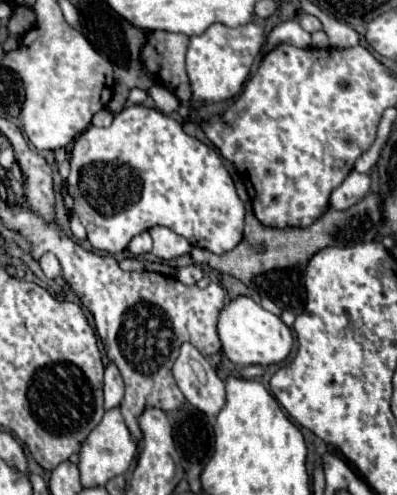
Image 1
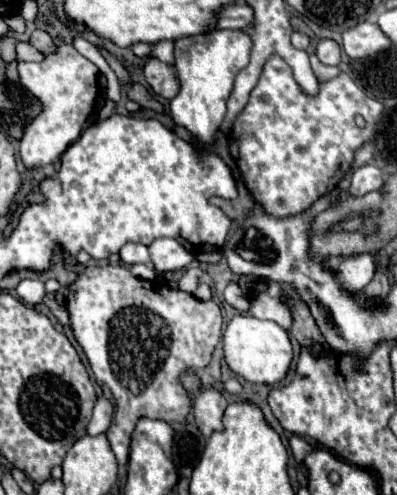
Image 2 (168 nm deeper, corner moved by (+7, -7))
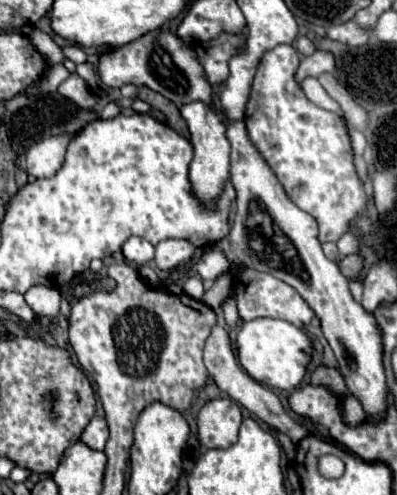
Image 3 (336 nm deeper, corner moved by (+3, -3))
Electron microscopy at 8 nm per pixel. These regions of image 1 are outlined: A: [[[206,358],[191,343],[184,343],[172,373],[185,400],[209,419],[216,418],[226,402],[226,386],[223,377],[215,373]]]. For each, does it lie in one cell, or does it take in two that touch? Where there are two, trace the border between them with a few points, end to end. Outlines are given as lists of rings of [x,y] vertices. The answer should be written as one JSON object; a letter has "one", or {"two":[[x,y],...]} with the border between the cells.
{"A":"one"}

